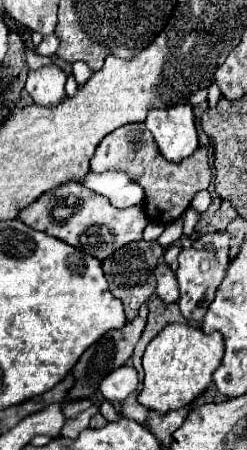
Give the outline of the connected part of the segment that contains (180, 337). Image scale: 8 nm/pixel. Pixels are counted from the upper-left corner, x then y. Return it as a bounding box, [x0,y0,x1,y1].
[138,324,224,412]

